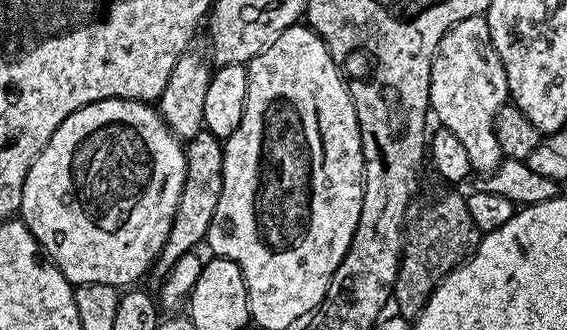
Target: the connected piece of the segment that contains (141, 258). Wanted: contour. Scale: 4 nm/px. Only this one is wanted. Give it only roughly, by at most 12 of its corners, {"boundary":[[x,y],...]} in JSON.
{"boundary":[[95,101],[19,218],[68,283],[128,288],[183,193],[156,106]]}

